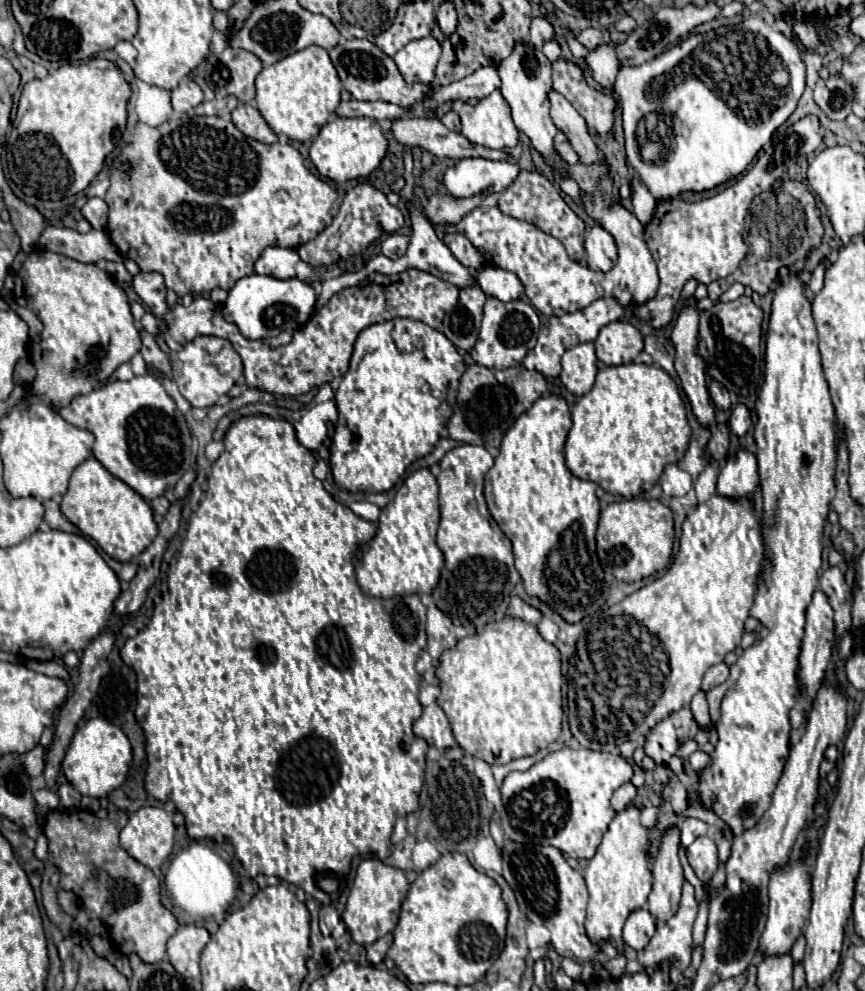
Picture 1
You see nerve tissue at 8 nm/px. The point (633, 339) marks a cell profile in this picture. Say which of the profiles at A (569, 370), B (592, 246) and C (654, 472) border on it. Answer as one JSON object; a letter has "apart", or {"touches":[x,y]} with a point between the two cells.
{"A":{"touches":[596,355]},"B":"apart","C":{"touches":[617,364]}}

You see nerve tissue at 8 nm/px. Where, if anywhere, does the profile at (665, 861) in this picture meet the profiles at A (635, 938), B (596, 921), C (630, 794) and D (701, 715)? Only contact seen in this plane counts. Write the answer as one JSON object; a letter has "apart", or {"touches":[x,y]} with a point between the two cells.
{"A":{"touches":[651,914]},"B":{"touches":[652,880]},"C":"apart","D":"apart"}

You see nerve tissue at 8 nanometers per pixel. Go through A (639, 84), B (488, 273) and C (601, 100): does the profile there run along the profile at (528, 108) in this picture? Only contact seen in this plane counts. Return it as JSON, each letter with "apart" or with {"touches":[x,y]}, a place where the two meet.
{"A":"apart","B":"apart","C":{"touches":[551,76]}}

